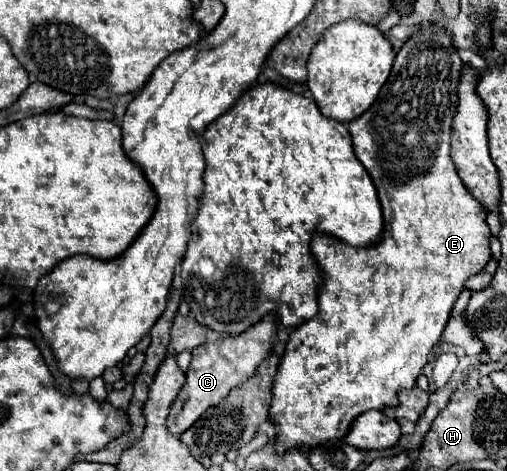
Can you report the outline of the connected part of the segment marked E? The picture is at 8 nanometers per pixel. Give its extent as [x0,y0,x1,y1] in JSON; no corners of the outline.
[269,26,491,452]

